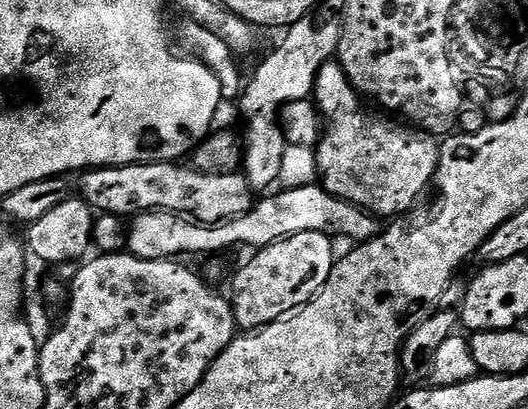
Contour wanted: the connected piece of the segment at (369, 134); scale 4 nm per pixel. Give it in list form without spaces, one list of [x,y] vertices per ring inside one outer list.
[[[335,60],[325,63],[321,68],[315,81],[313,101],[325,123],[319,145],[314,147],[323,189],[376,216],[384,214],[387,220],[406,214],[428,193],[429,187],[437,178],[435,169],[439,167],[440,143],[432,135],[410,125],[400,124],[390,117],[378,118],[377,115],[370,114],[363,107],[365,102],[359,91],[351,85],[346,72]]]

